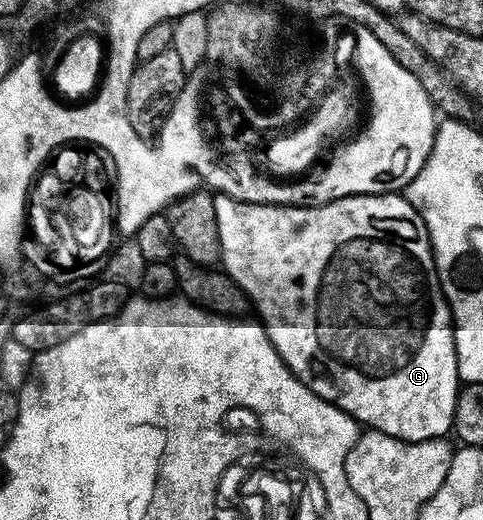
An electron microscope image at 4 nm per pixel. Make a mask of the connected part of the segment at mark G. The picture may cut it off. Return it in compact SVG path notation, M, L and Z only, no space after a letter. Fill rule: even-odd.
M383 192L373 196L347 196L329 204L255 204L245 200L235 200L232 196L213 195L214 210L218 218L218 238L223 271L228 273L244 293L248 295L251 307L256 308L259 323L264 325L266 334L278 350L282 362L314 394L336 404L346 414L353 416L361 425L369 429L385 432L409 444L419 440L438 440L453 431L452 419L456 394L462 387L458 358L456 357L456 330L452 326L452 312L448 309L448 299L440 288L436 273L436 257L432 255L432 243L426 226L403 195Z

